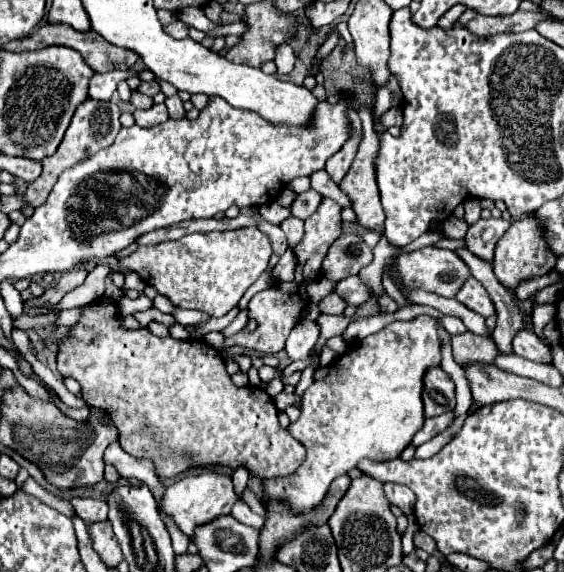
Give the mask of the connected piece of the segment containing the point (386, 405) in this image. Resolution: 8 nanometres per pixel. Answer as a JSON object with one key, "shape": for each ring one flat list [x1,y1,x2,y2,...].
{"shape":[[419,315,411,321,395,321,383,327,381,331,351,345,337,359,331,373,325,379,315,381,305,391,305,397,301,399,303,401,301,417,287,427,287,431,305,445,307,449,305,463,293,475,263,479,261,481,263,503,267,505,269,501,275,503,283,501,293,513,309,513,325,499,333,479,347,475,351,469,357,467,361,459,381,463,399,457,401,451,411,443,413,435,423,427,423,401,421,401,423,373,427,371,427,367,437,367,439,363,441,363,441,343,435,319,429,315]]}

